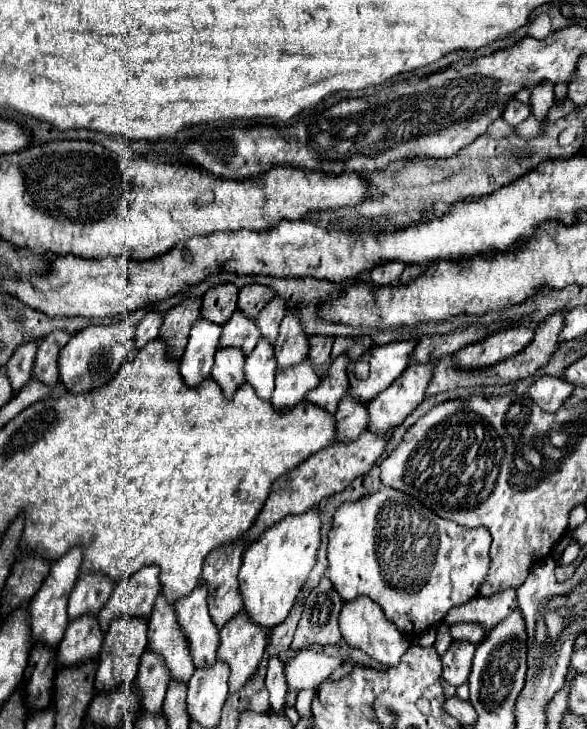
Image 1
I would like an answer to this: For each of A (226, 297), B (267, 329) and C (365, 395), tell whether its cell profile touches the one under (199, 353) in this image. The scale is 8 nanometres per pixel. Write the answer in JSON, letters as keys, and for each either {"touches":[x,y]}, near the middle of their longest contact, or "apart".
{"A":{"touches":[211,322]},"B":"apart","C":"apart"}

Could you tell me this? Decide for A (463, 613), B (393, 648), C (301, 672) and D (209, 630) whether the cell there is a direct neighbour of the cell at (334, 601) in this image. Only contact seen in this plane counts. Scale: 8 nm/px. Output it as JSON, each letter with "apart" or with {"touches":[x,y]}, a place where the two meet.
{"A":"apart","B":{"touches":[338,622]},"C":{"touches":[306,648]},"D":"apart"}

